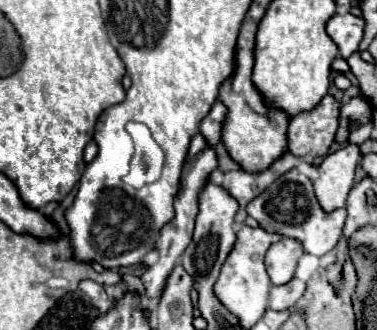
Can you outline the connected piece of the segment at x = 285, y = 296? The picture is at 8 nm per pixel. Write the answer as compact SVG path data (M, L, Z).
M295 277L283 287L271 287L271 291L269 291L269 307L273 311L291 309L301 299L303 293L305 293L305 283Z

